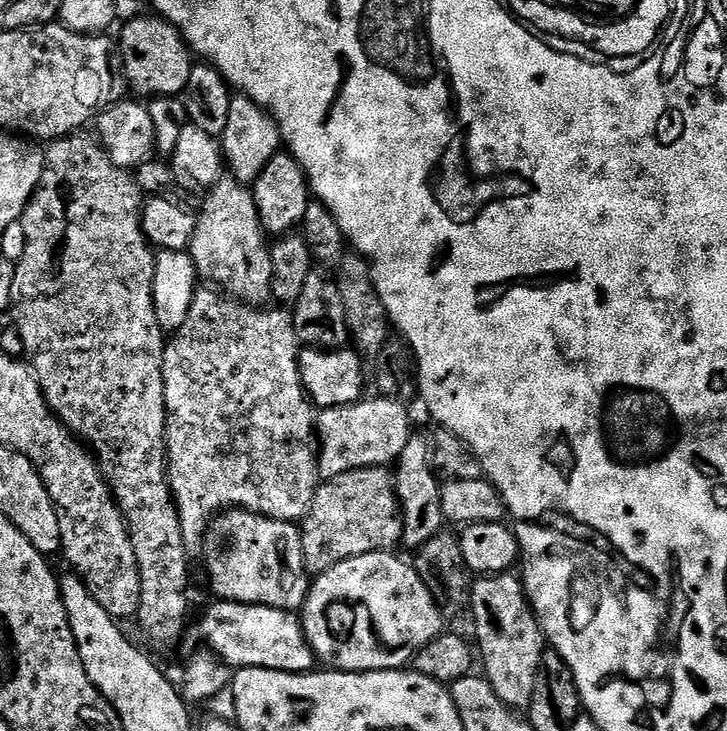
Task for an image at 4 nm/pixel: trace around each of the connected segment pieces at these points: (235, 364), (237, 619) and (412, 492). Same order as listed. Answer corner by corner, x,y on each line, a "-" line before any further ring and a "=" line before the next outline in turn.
204,290
197,291
193,298
193,306
190,308
188,321
185,325
175,333
167,341
164,349
164,393
166,394
166,410
168,411
168,479
172,485
172,498
176,502
176,509
180,511
180,525
182,526
182,534
184,535
184,542
189,546
199,545
203,541
204,534
208,530
209,524
212,523
214,517
229,509
229,508
246,508
250,512
255,512
262,516
269,516
272,520
286,520
289,522
303,521
304,517
308,515
310,506
316,497
316,489
322,483
320,474
320,462
318,459
318,412
311,400
308,398
308,392
302,386
302,378
298,370
298,358
300,357
301,342
296,336
296,328
292,325
291,315
283,307
264,306
256,307
250,304
245,304
220,290
208,290
212,292
204,292
=
233,600
212,602
200,620
200,636
208,643
207,651
215,654
229,669
238,668
265,668
279,672
313,671
314,657
308,640
304,637
304,626
299,615
284,612
280,608
271,608
261,604
239,604
=
413,434
406,442
406,450
402,450
399,460
394,465
396,477
396,499
400,502
400,515
404,518
403,547
419,550
424,544
445,527
442,514
442,498
440,497
441,481
432,466
432,450
427,435

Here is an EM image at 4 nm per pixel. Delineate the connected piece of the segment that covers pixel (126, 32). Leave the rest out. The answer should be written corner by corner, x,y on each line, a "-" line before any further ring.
149,14
137,20
127,21
118,35
120,57
124,63
124,79
137,97
158,96
179,97
186,82
190,82
190,70
194,63
193,53
180,31
169,20
156,14

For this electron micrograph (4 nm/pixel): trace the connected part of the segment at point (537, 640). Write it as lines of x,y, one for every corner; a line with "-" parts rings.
505,574
502,576
481,576
472,585
472,603
470,617
476,623
476,640
478,656
482,661
483,675
494,686
494,694
502,698
507,708
526,710
534,698
534,686
540,677
540,663
546,651
546,637
540,629
540,621
524,591
524,581
519,575

